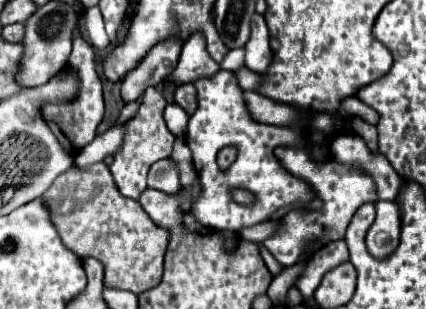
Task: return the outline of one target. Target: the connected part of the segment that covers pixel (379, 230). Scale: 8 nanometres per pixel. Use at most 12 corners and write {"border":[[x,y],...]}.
{"border":[[395,202],[377,204],[377,218],[365,238],[375,258],[399,244],[401,210]]}

